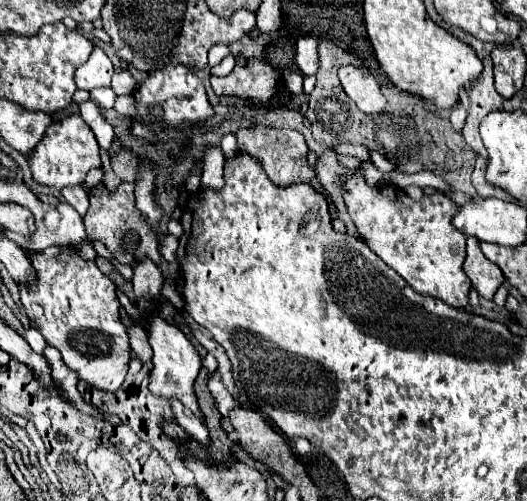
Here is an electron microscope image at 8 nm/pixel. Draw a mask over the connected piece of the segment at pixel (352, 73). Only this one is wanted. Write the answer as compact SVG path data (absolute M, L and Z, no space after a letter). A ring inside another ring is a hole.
M342 66L338 70L340 84L348 98L366 114L378 114L386 106L386 98L380 90L378 80L370 70L358 66Z

